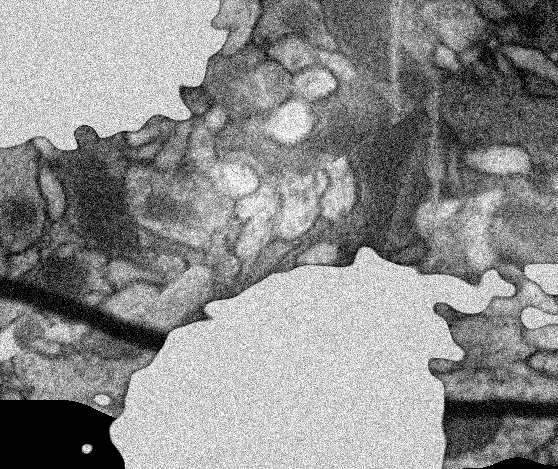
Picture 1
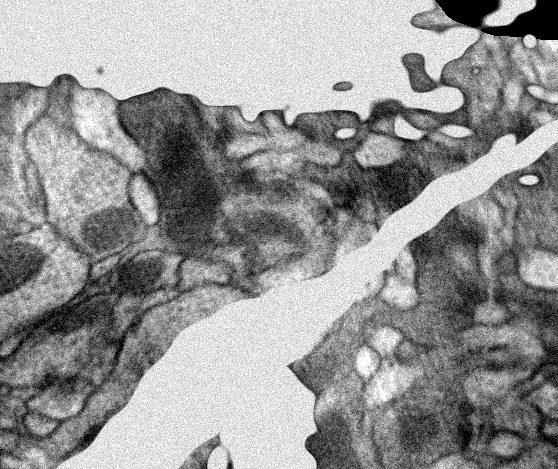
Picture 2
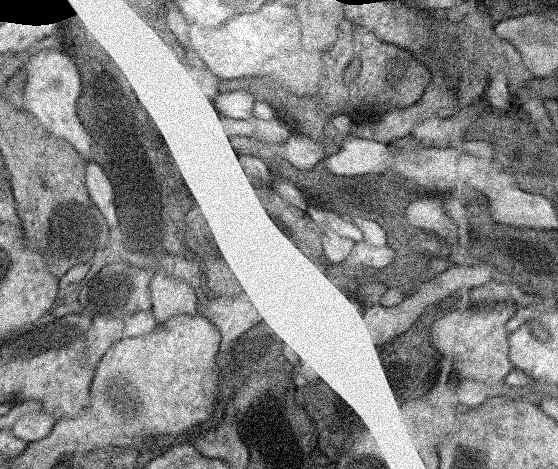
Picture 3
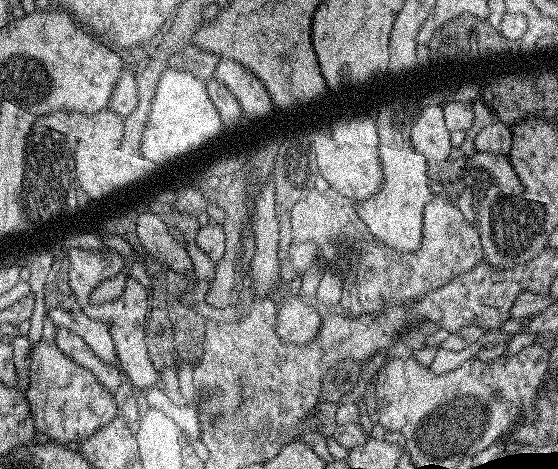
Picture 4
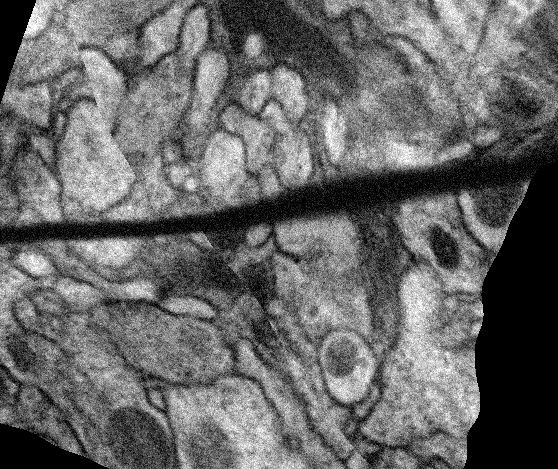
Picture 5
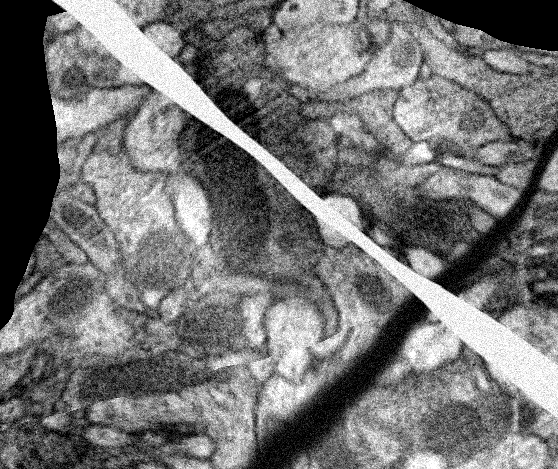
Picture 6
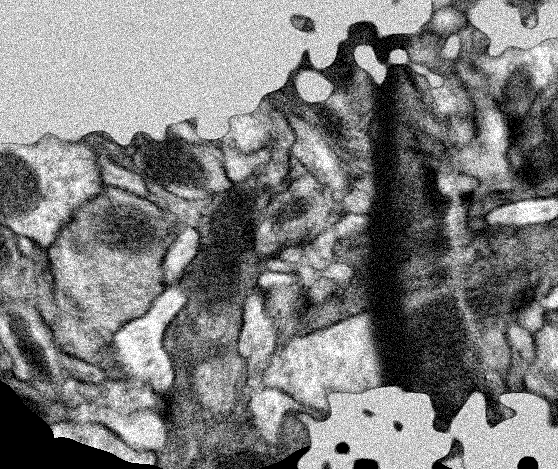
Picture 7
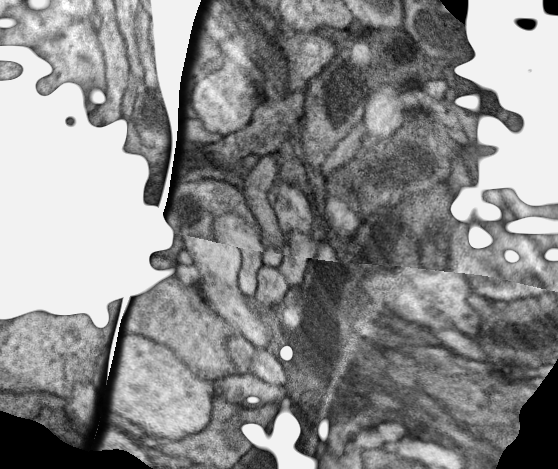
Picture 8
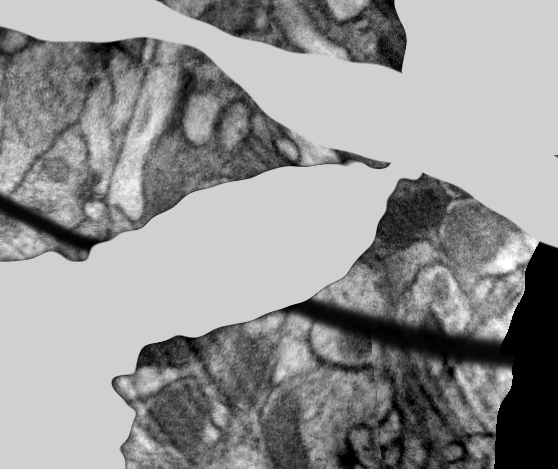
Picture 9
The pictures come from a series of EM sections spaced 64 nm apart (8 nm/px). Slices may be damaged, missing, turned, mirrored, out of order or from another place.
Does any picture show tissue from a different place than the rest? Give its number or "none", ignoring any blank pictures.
4

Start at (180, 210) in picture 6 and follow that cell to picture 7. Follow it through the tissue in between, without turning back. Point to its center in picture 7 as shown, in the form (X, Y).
(184, 248)

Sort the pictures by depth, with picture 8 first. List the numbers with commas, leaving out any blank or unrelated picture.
8, 5, 1, 7, 2, 3, 9, 6

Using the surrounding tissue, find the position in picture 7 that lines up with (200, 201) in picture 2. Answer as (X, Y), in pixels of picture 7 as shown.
(238, 244)

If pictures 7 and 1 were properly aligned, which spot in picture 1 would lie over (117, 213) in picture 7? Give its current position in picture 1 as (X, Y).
(15, 229)

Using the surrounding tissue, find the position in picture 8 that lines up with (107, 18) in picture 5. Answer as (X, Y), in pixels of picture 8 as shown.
(234, 434)

